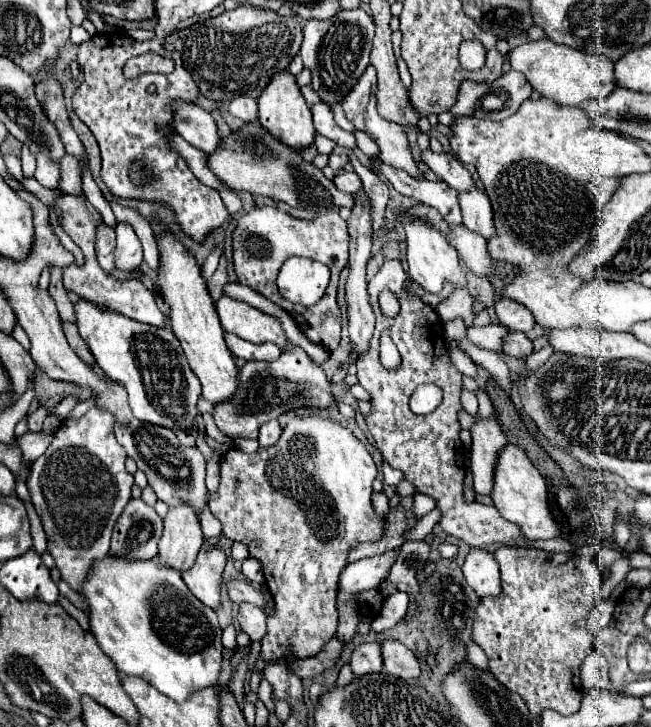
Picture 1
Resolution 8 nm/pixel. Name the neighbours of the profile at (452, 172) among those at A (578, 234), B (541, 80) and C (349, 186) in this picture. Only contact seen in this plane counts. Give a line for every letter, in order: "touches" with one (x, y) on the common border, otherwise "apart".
A: touches (454, 156)
B: apart
C: apart

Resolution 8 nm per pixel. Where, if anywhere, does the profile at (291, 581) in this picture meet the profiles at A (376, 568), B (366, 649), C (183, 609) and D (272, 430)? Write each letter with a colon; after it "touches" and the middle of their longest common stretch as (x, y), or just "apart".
A: touches (336, 600)
B: apart
C: apart
D: touches (275, 441)

